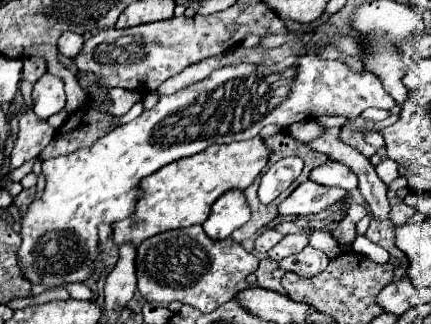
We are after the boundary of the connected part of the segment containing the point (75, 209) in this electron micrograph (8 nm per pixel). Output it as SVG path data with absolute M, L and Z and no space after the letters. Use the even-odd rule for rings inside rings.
M291 55L271 67L221 67L199 83L159 97L153 109L143 111L127 125L115 127L89 149L77 149L75 153L43 161L43 173L47 175L45 191L29 203L21 219L21 247L17 249L21 273L25 273L31 283L45 287L91 279L77 277L77 245L95 247L97 225L129 217L139 199L137 187L141 179L175 159L191 157L215 143L253 139L265 125L293 125L319 115L355 117L367 107L393 109L395 99L373 73L353 73L341 61ZM217 89L223 91L223 95L215 95ZM53 231L71 233L77 243L41 239Z

